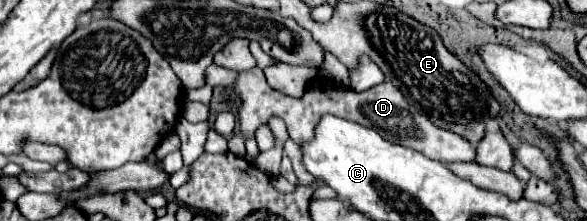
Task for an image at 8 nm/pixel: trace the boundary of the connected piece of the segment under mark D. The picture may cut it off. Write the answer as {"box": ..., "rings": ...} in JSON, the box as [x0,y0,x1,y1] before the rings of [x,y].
{"box":[234,67,476,163],"rings":[[[260,67],[252,71],[242,71],[234,83],[234,93],[238,97],[238,119],[240,119],[240,133],[250,139],[258,125],[266,123],[270,115],[278,115],[286,121],[288,133],[296,143],[308,143],[316,133],[316,123],[320,123],[320,115],[336,115],[348,121],[362,123],[364,127],[372,127],[384,139],[406,145],[414,151],[424,153],[428,159],[436,159],[440,163],[476,163],[476,145],[468,143],[462,135],[454,135],[452,131],[444,131],[436,127],[428,117],[420,115],[402,95],[402,91],[392,85],[388,79],[380,85],[374,85],[368,91],[356,93],[352,89],[340,89],[338,85],[328,85],[328,81],[318,81],[310,89],[306,89],[302,99],[288,97],[276,89],[272,89]]]}

